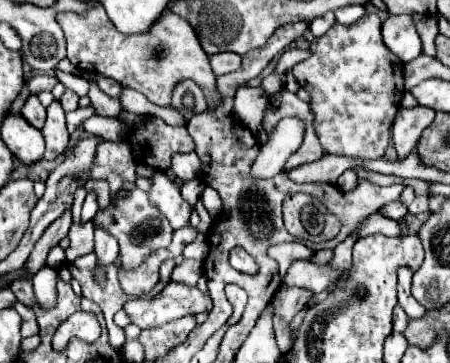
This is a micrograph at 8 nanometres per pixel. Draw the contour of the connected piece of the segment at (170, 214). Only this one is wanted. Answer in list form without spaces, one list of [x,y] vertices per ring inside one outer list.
[[[166,174],[152,176],[152,188],[148,192],[150,200],[160,208],[160,212],[168,218],[174,230],[186,226],[192,216],[192,206],[180,196],[178,184],[172,182]]]

